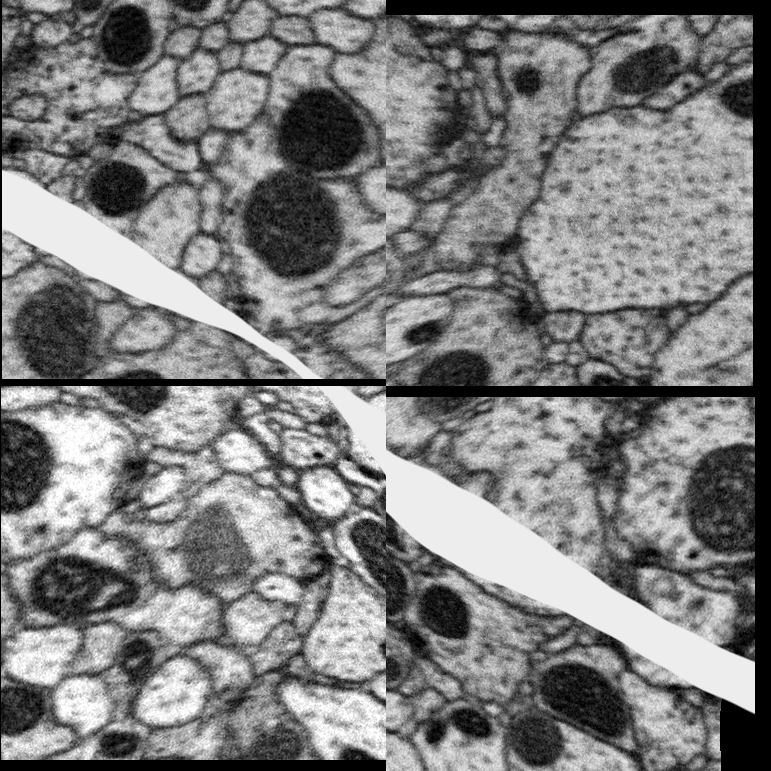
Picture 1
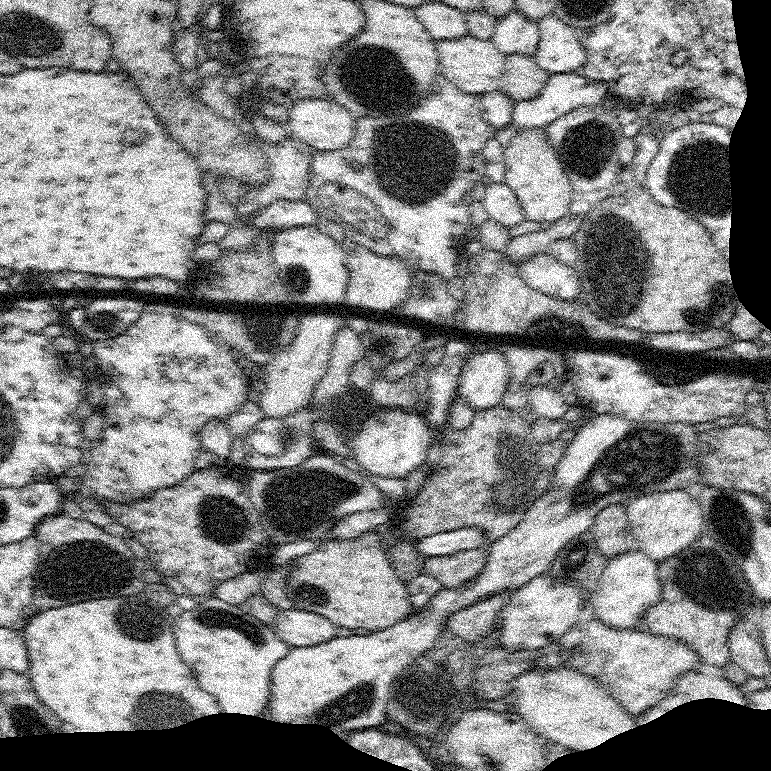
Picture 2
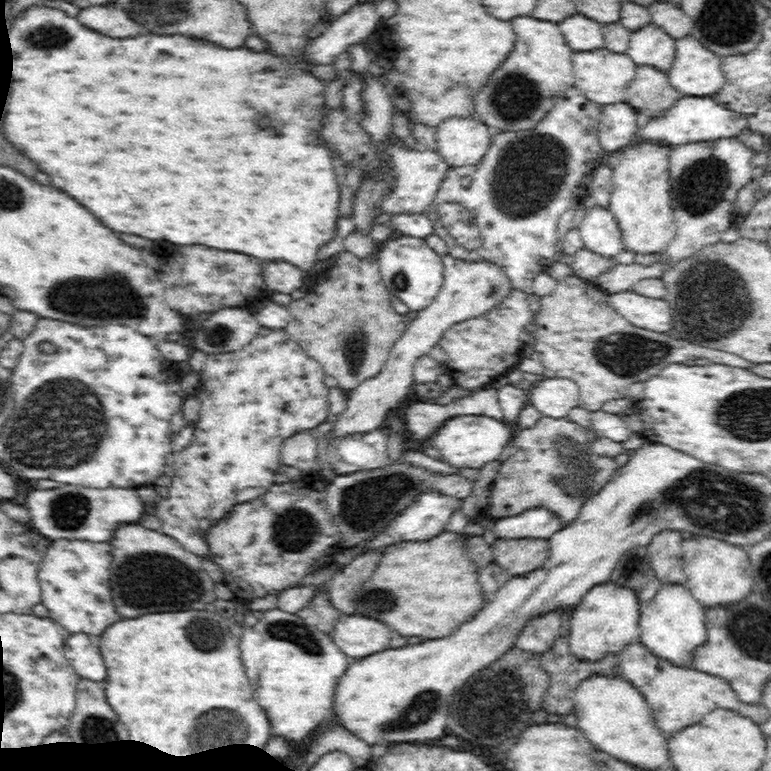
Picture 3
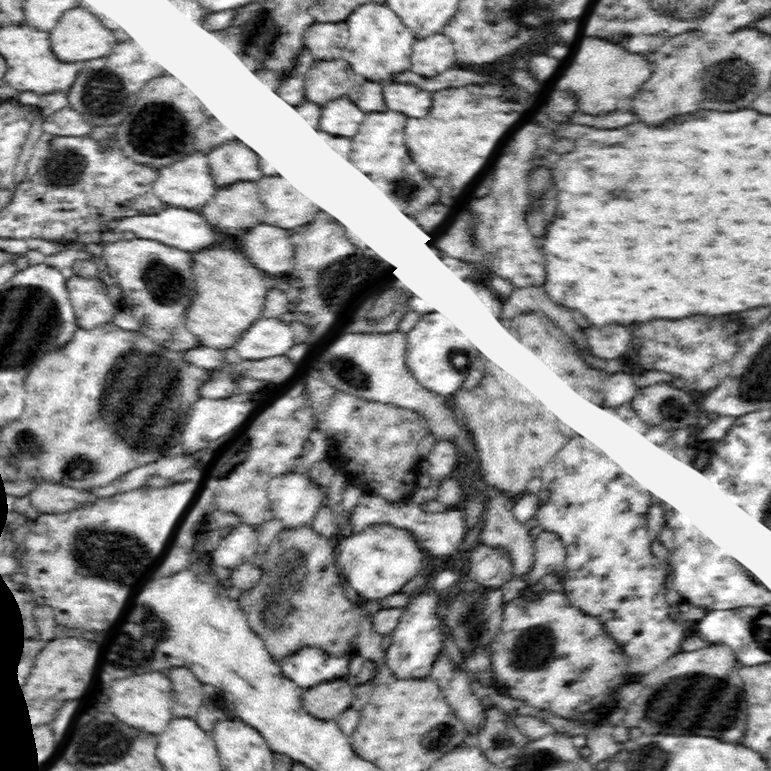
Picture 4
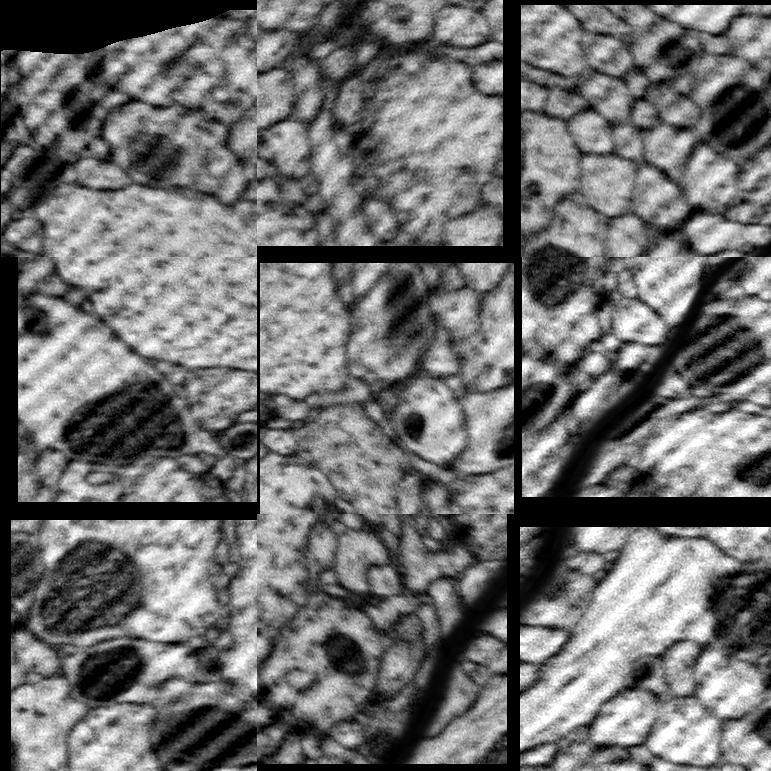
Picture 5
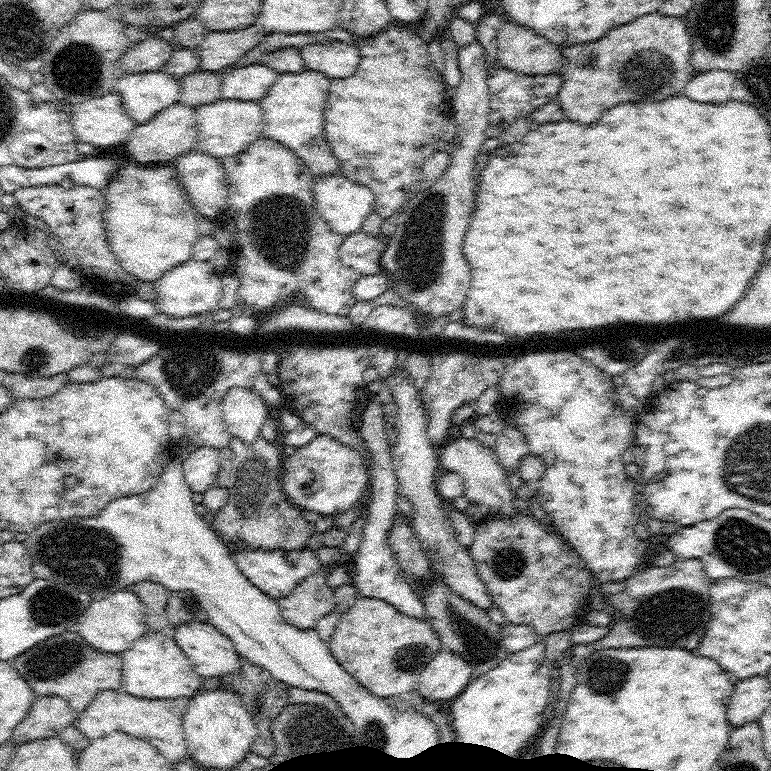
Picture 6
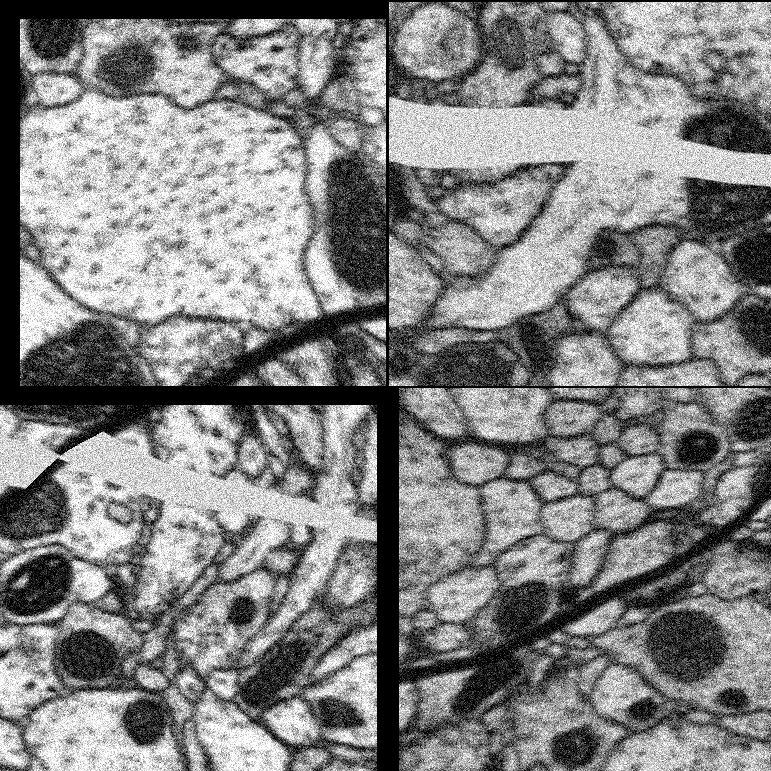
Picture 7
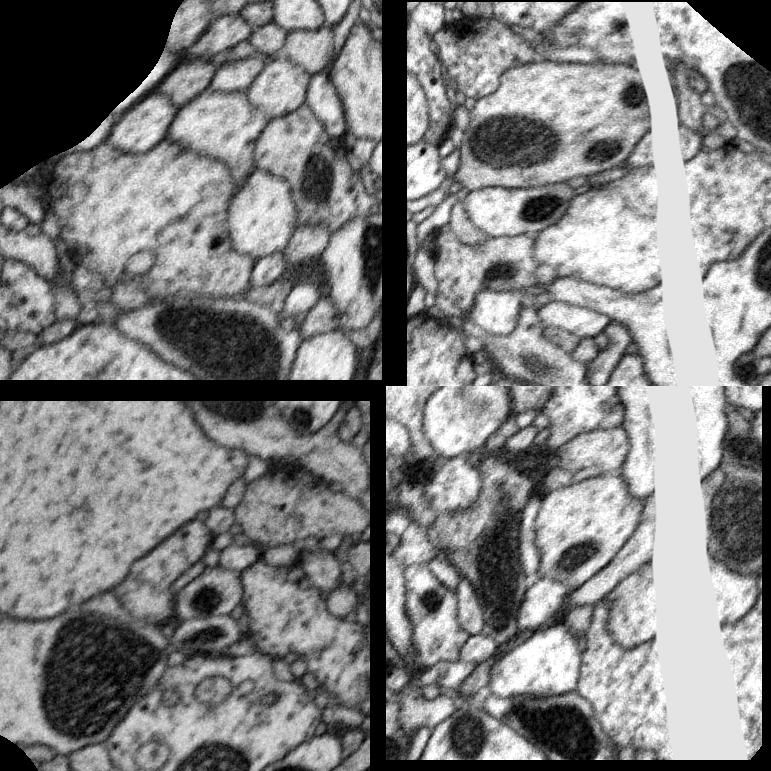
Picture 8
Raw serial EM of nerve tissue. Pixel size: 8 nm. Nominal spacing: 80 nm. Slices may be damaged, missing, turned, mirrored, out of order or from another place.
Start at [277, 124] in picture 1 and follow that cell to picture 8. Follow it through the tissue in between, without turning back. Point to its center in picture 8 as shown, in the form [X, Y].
[224, 125]

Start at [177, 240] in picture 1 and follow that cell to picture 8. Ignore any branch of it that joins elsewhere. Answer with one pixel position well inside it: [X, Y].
[375, 96]

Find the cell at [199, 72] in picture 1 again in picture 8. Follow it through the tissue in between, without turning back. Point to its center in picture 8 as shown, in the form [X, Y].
[297, 7]

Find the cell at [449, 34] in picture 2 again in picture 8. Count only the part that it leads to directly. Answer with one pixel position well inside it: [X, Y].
[240, 75]

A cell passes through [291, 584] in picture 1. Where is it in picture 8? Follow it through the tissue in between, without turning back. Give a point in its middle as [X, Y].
[587, 406]

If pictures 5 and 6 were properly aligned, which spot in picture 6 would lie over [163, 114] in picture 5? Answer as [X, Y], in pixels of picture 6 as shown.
[632, 32]

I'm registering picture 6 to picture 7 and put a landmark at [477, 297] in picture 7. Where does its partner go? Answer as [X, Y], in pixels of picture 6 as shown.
[301, 650]

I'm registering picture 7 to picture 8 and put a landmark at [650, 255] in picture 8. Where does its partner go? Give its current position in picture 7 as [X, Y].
[669, 44]

